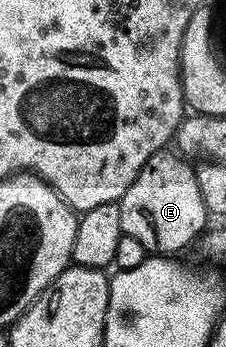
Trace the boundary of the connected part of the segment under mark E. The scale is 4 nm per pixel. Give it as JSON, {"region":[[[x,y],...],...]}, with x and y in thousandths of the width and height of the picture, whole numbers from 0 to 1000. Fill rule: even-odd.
{"region":[[[739,441],[673,444],[611,496],[593,530],[558,542],[527,576],[540,669],[593,680],[673,738],[792,735],[792,720],[823,718],[867,683],[881,689],[907,671],[903,648],[929,637],[912,588],[894,588],[894,553],[876,553],[854,470],[792,441]]]}

